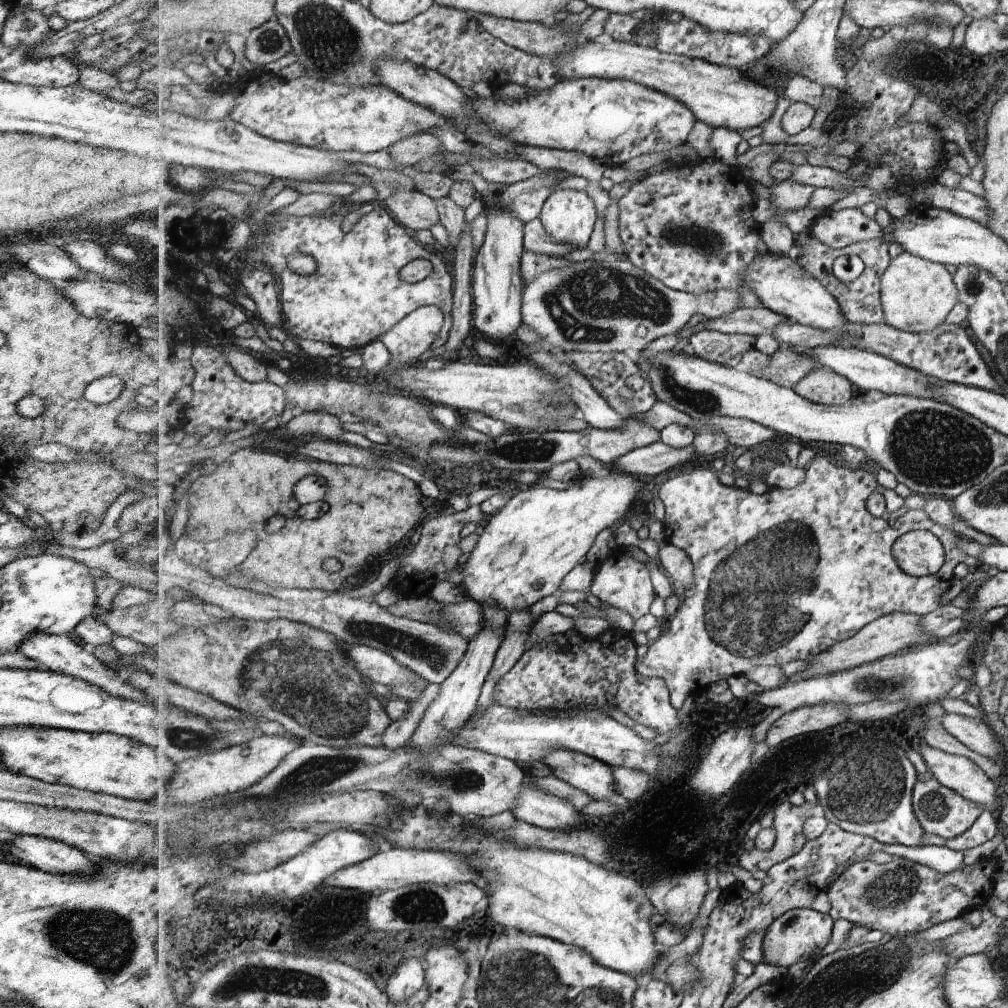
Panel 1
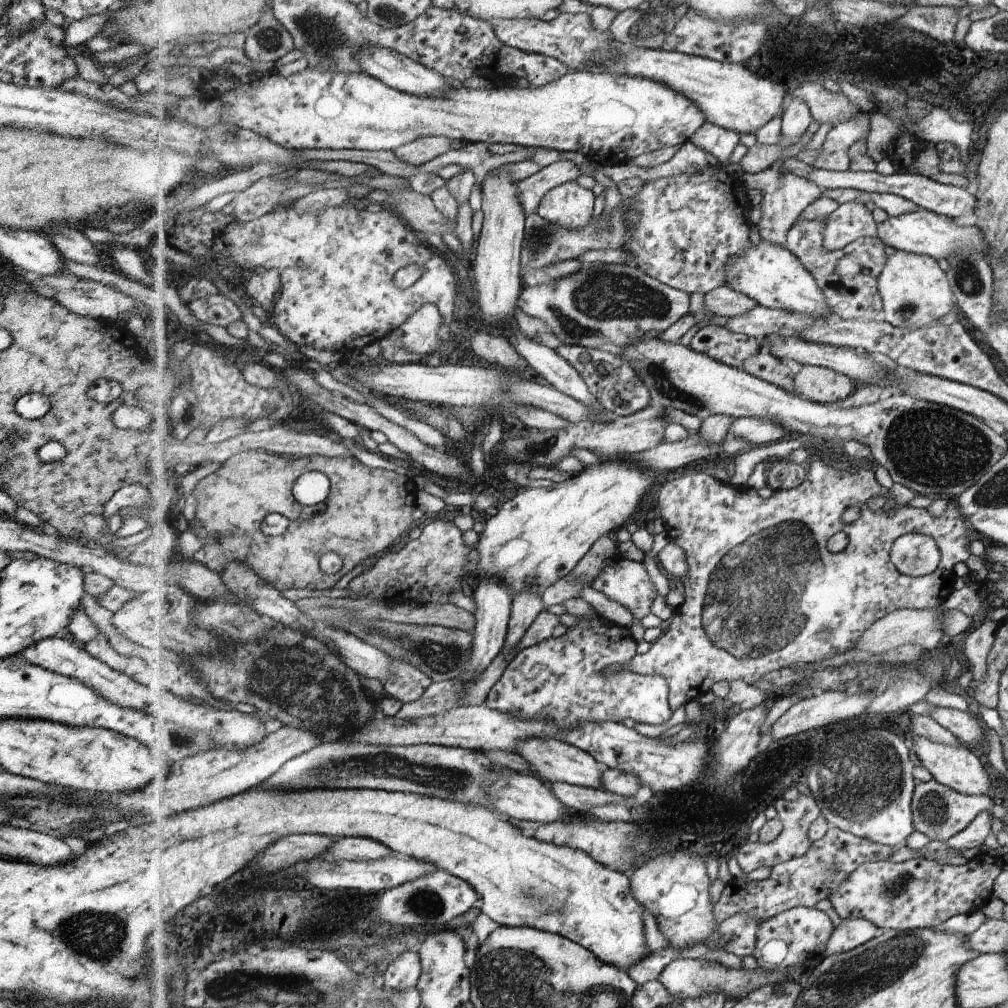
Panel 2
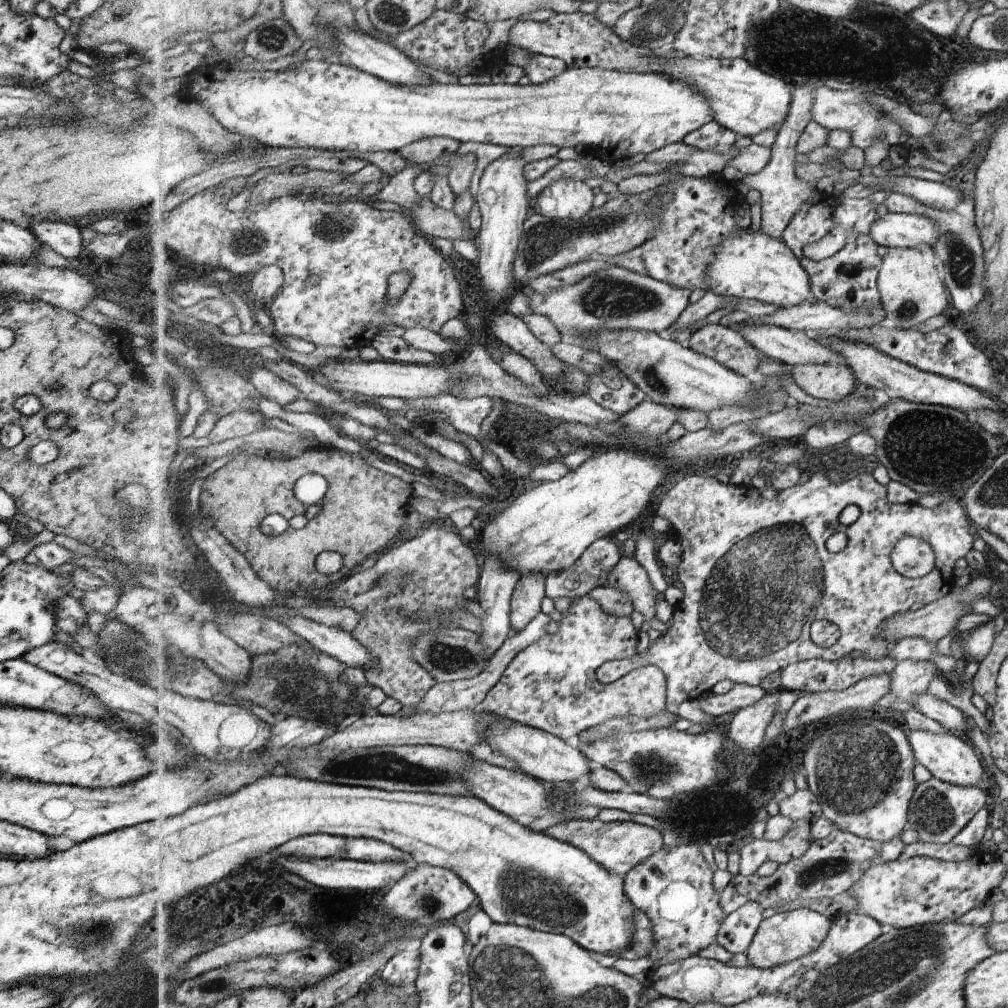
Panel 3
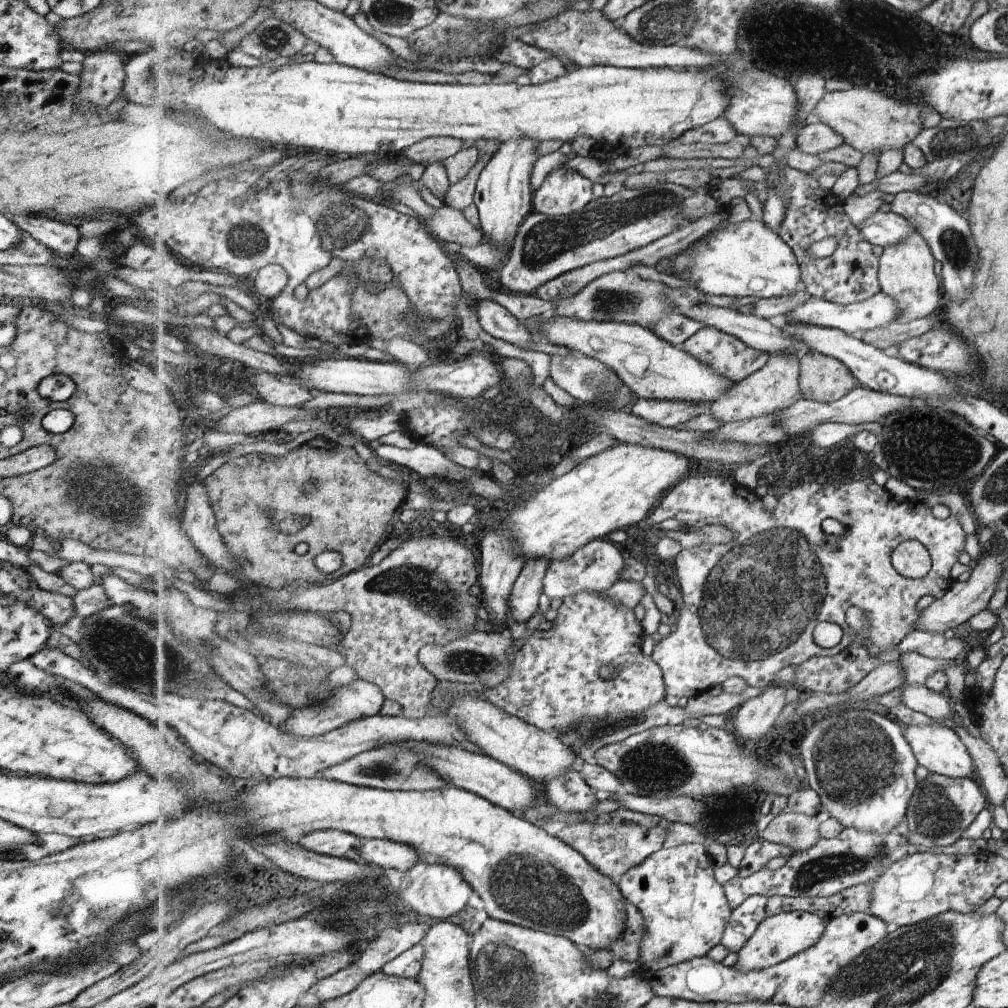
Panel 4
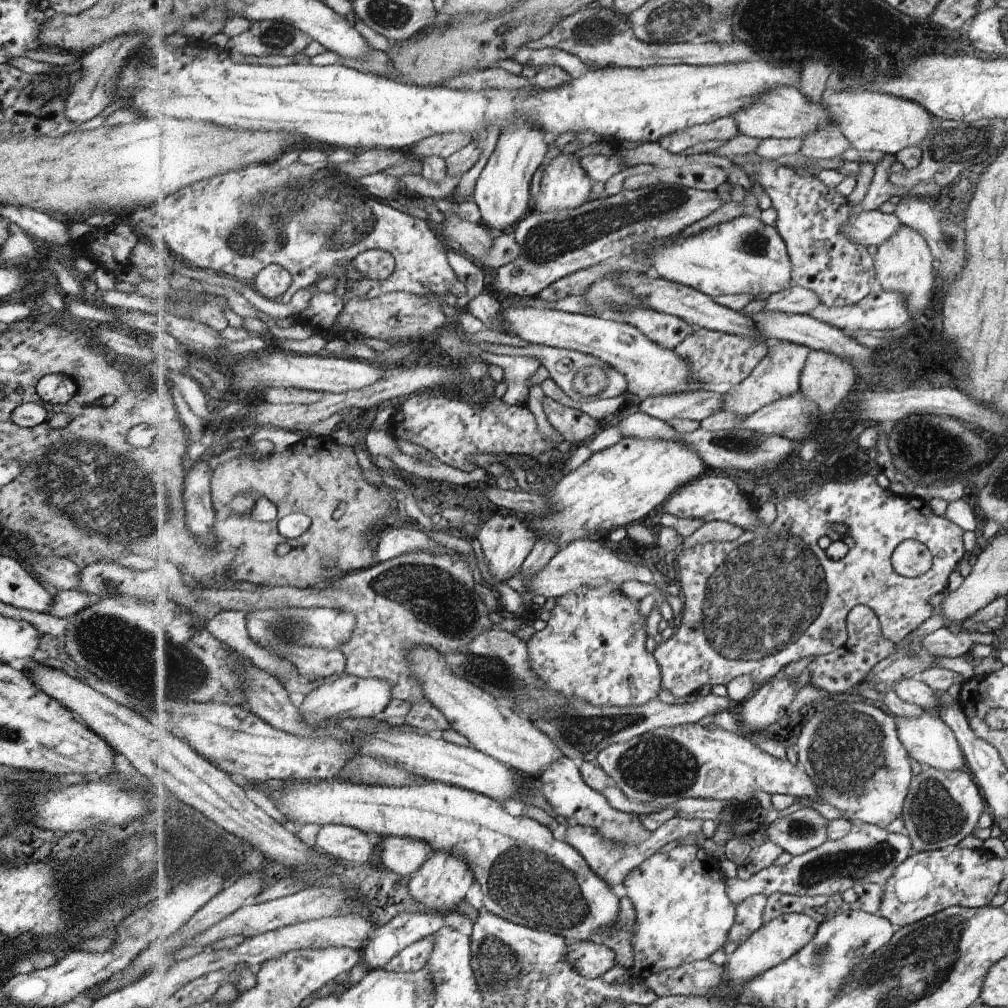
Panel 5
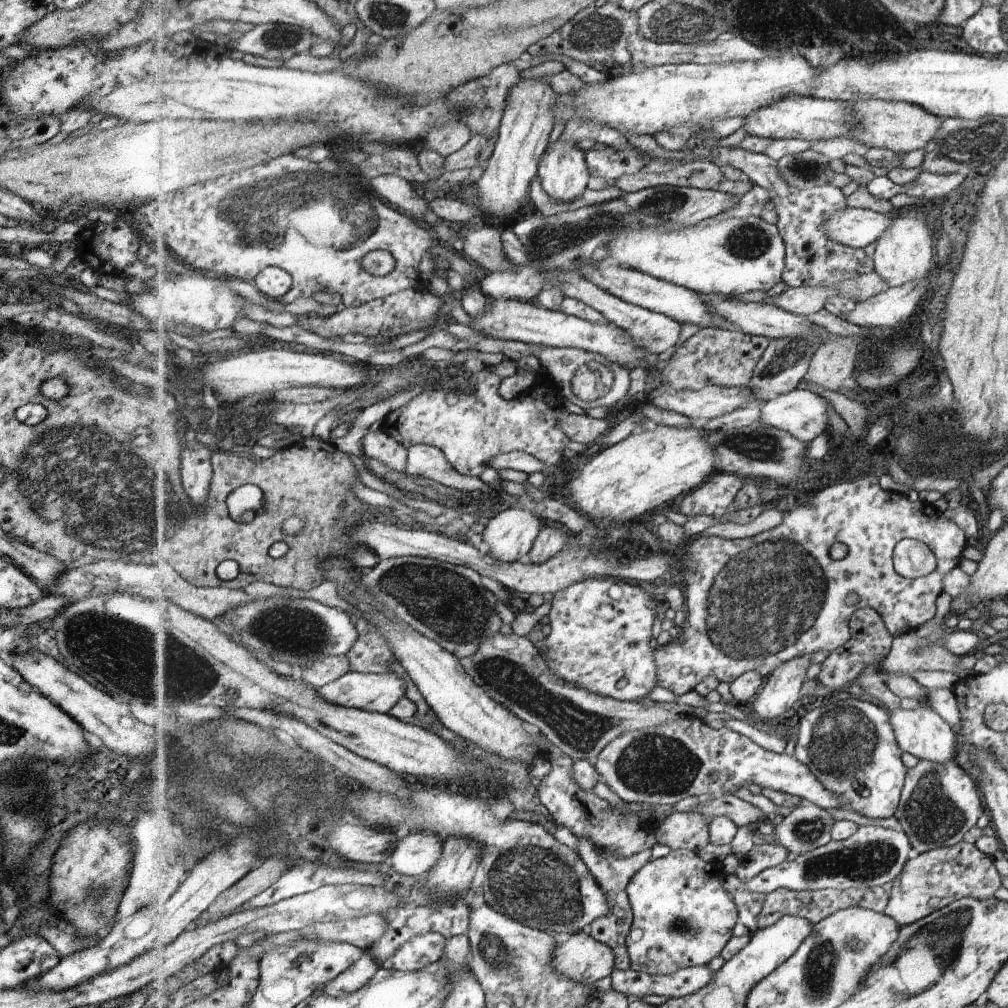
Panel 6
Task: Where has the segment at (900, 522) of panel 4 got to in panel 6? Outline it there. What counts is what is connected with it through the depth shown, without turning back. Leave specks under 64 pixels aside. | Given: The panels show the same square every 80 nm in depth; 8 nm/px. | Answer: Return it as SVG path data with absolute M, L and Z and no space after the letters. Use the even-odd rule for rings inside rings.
M718 472L709 476L699 488L678 498L679 513L685 516L725 516L737 509L737 494L747 484L747 478ZM875 476L835 484L813 495L809 504L793 506L789 503L783 512L783 524L773 530L747 539L703 536L682 552L688 613L679 638L672 638L655 650L659 687L679 696L694 695L695 686L709 676L715 676L719 682L733 683L743 674L755 671L767 679L785 662L819 651L832 653L846 646L851 637L851 618L861 608L870 607L879 612L894 639L917 630L927 620L931 621L937 612L935 602L943 594L943 577L963 558L967 544L965 532L946 518L945 513L935 510L933 504L921 500L911 502L908 495L883 490ZM904 539L925 542L933 550L938 559L933 574L917 580L893 576L893 560L889 558L893 558L893 550ZM837 542L848 549L842 560L833 560L829 554L831 546ZM853 593L859 596L859 601L849 605L847 596Z

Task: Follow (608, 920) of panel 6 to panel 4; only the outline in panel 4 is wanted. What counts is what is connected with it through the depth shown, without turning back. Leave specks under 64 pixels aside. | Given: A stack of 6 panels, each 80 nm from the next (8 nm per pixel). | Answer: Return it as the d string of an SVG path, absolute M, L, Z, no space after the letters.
M626 902L628 919L626 929L621 938L610 944L610 950L615 954L615 958L633 962L639 960L640 942L642 941L645 930L645 917L641 910L632 902Z

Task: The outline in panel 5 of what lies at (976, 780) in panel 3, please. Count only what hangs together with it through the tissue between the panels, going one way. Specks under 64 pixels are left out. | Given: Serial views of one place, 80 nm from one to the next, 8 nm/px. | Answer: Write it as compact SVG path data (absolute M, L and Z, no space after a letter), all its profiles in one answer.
M925 711L919 718L901 718L899 717L899 737L911 757L922 767L931 767L943 772L959 772L959 770L968 770L967 758L955 732L942 720L936 713Z

